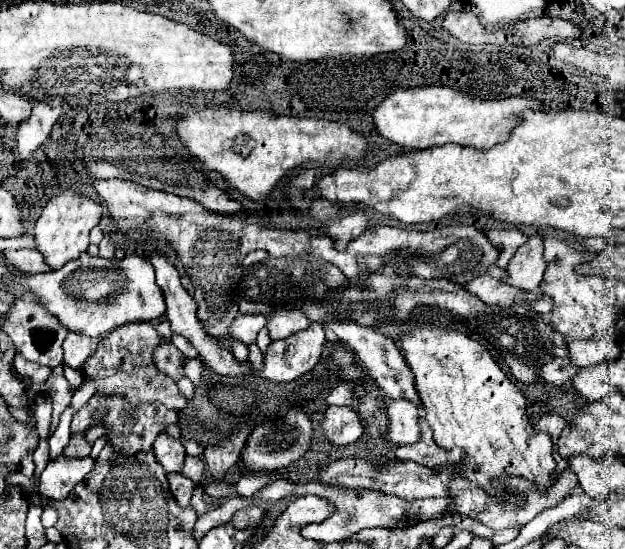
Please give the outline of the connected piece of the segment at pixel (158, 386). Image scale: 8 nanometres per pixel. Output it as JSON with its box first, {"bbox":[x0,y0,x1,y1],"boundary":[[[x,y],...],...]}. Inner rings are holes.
{"bbox":[83,322,187,410],"boundary":[[[151,322],[125,324],[123,328],[115,328],[115,332],[103,336],[103,340],[97,346],[97,352],[87,358],[87,364],[83,364],[83,372],[87,378],[95,378],[97,392],[121,394],[127,396],[133,404],[161,402],[167,408],[181,410],[187,404],[186,398],[175,384],[175,380],[163,376],[163,372],[153,362],[153,350],[159,344],[161,344],[161,336],[157,334]]]}

